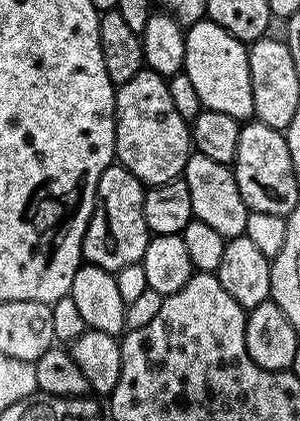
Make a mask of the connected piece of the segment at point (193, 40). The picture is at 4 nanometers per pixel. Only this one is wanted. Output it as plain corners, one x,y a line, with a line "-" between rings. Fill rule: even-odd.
208,18
188,25
185,33
185,66
183,71
199,93
202,109
219,110
242,122
253,116
249,49
223,26

